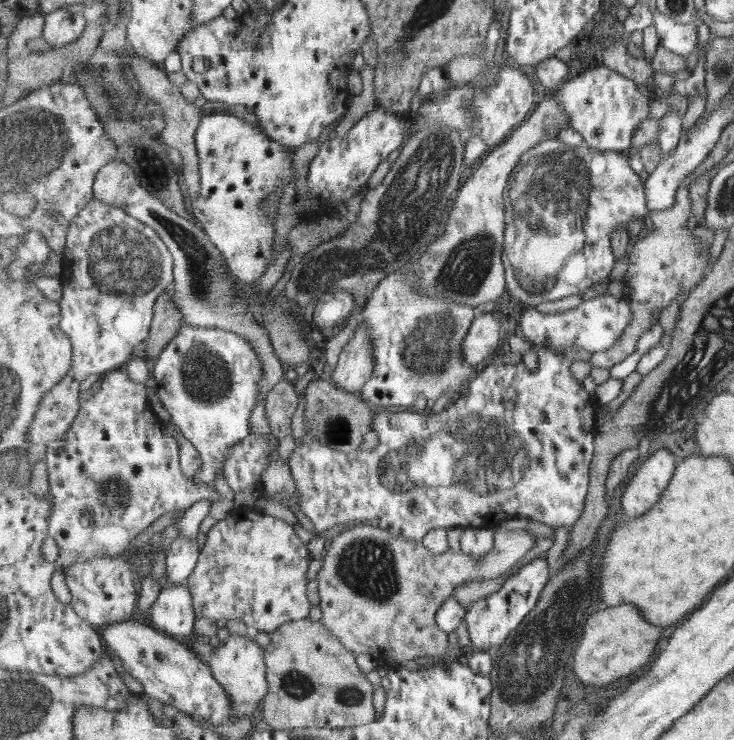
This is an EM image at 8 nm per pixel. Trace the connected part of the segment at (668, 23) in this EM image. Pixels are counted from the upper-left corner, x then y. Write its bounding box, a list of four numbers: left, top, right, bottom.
[653,9,697,56]

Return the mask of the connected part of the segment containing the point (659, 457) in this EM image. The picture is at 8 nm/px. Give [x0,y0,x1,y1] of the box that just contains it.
[621,449,675,518]

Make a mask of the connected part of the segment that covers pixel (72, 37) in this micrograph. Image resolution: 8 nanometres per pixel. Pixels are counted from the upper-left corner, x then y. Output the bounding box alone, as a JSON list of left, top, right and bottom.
[43,9,87,47]

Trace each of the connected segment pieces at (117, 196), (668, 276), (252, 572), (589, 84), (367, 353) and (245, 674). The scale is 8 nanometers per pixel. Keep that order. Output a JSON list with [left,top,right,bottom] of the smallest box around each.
[[94,158,287,439],[591,185,712,371],[188,512,311,633],[554,63,651,152],[327,319,375,392],[207,636,270,722]]

